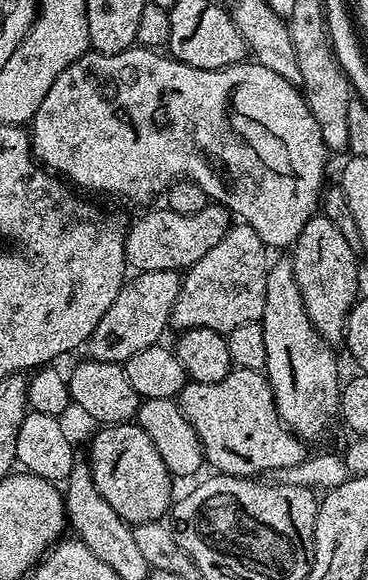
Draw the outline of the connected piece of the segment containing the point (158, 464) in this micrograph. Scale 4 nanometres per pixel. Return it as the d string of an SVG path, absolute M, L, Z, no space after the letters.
M136 423L108 425L99 430L90 441L88 454L96 491L108 499L112 511L116 511L116 515L131 527L162 521L172 508L175 482L168 467L164 467L164 459L160 459L156 447L152 447L152 439L148 439Z

